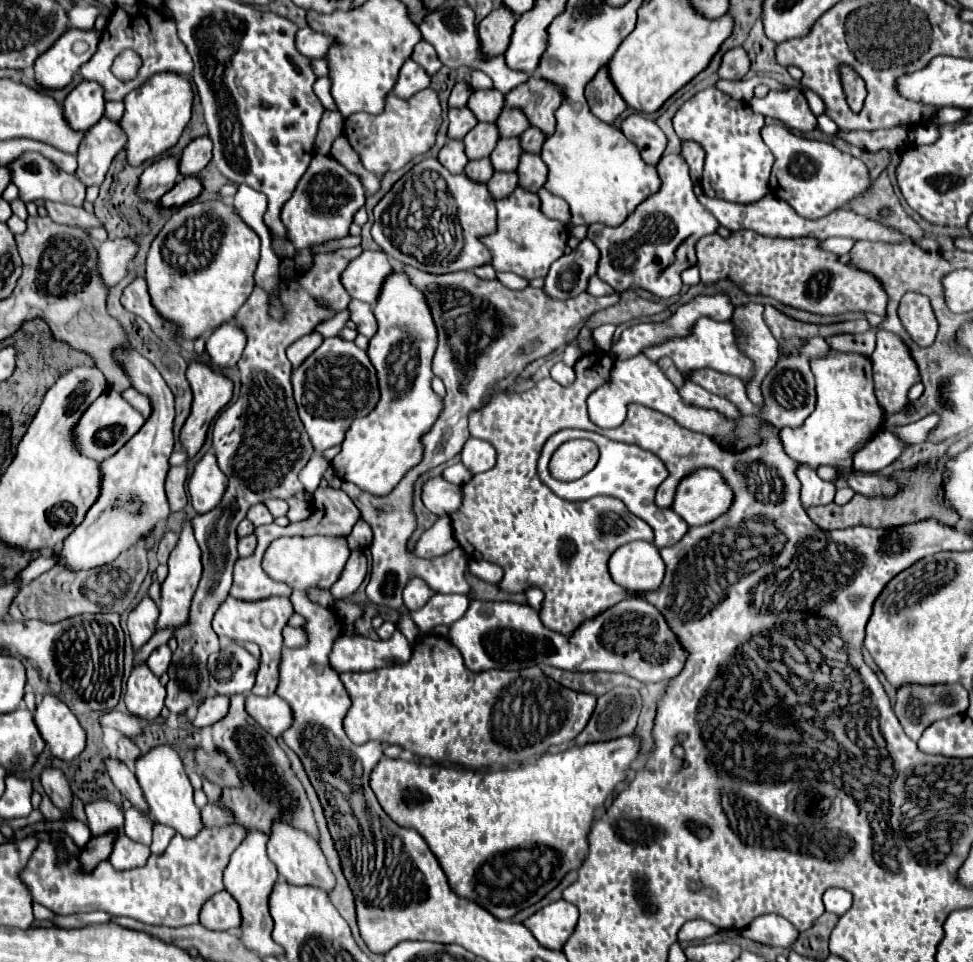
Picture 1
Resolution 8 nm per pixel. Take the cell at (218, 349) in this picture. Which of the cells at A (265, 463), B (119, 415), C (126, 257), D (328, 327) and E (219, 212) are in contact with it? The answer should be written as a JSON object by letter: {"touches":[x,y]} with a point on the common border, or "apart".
{"A":{"touches":[246,338]},"B":"apart","C":"apart","D":"apart","E":{"touches":[219,325]}}

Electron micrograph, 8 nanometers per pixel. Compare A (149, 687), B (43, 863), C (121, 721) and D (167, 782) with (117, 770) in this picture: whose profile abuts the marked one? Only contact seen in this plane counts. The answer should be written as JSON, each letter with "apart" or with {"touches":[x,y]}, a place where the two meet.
{"A":"apart","B":"apart","C":"apart","D":{"touches":[141,791]}}

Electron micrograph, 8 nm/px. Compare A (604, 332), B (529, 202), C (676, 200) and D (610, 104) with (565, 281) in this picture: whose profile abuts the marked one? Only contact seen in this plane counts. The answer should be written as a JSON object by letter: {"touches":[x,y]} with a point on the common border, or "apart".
{"A":"apart","B":{"touches":[552,263]},"C":{"touches":[598,250]},"D":"apart"}

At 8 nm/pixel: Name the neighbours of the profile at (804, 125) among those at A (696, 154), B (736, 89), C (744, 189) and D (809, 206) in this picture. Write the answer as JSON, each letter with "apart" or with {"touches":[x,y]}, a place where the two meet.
{"A":"apart","B":{"touches":[781,90]},"C":{"touches":[756,111]},"D":{"touches":[785,126]}}

